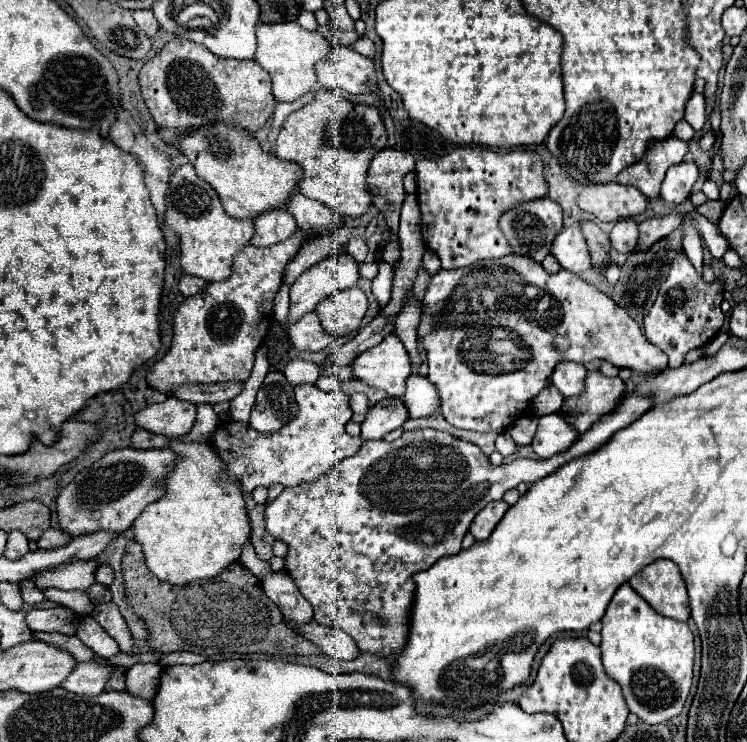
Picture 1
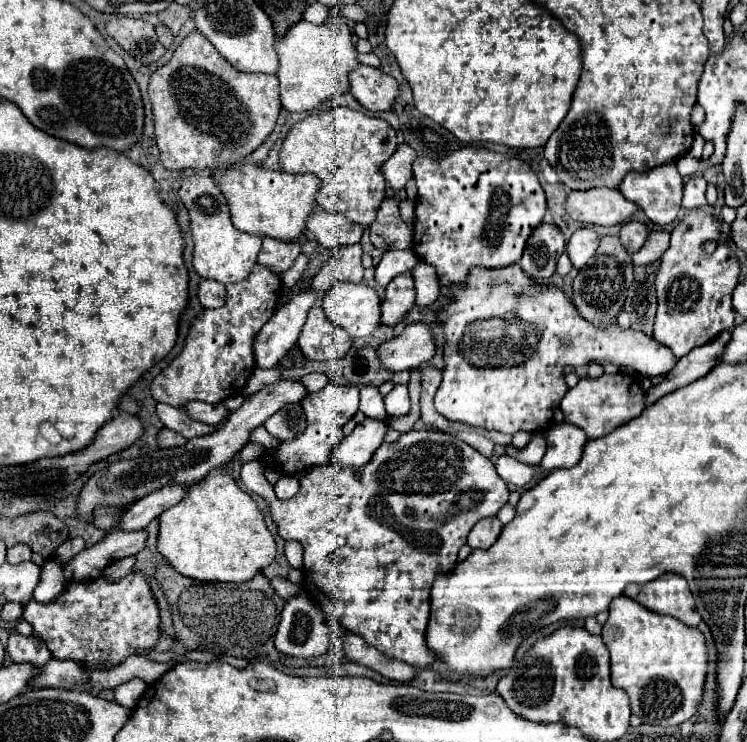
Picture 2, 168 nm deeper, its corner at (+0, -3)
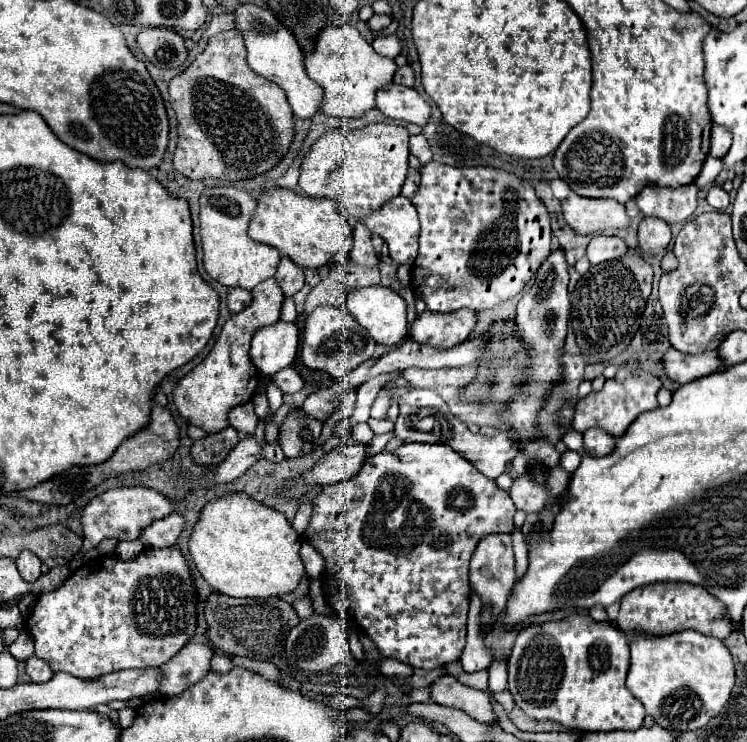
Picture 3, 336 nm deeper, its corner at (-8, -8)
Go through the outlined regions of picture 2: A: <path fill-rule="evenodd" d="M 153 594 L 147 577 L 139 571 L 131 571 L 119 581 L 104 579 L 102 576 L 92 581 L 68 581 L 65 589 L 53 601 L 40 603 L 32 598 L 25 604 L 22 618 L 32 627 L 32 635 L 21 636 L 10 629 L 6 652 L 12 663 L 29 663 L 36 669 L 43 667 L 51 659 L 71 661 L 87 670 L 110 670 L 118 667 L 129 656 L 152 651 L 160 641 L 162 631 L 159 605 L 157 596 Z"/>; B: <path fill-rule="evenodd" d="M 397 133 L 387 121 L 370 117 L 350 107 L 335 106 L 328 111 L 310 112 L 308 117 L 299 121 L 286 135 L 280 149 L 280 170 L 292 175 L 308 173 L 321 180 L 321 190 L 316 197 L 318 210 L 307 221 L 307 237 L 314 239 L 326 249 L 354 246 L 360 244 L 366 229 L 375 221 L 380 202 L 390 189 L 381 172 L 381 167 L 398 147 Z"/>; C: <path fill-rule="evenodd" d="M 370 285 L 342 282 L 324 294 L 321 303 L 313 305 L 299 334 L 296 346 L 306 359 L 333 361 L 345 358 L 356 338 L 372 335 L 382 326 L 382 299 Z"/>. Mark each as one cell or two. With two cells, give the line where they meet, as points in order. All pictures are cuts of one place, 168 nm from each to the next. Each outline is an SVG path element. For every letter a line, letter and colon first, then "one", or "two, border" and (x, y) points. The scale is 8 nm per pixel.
A: two, border (32, 633), (46, 645), (52, 658)
B: two, border (319, 209), (323, 208), (342, 214), (351, 221), (357, 222), (365, 230)
C: two, border (321, 303), (326, 315), (355, 338)

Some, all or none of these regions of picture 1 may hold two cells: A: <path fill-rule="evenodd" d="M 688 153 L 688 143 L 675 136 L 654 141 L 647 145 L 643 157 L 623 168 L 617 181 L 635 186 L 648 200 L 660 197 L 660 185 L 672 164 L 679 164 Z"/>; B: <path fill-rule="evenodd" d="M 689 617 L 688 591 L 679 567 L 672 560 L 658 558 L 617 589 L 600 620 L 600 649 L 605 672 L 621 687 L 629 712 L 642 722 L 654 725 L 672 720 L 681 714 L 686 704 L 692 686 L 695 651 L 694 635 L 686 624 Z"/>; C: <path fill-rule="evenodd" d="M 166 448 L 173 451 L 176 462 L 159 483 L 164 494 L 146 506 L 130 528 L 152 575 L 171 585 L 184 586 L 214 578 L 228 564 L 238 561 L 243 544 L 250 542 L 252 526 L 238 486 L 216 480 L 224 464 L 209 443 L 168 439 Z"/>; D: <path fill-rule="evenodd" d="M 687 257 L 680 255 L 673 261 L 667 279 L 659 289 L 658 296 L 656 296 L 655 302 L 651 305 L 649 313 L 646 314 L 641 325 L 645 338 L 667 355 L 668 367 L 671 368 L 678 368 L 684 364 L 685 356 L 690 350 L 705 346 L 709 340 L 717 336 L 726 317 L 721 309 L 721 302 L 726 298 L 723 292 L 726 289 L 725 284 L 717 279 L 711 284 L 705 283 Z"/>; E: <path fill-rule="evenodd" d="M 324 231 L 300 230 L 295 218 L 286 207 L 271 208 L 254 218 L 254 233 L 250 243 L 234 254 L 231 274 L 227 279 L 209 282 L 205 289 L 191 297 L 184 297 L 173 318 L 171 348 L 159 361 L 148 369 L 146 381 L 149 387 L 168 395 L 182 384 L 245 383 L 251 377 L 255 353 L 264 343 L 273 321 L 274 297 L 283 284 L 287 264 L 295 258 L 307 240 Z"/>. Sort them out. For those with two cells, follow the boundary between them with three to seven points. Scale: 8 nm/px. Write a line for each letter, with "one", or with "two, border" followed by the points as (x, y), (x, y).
A: one
B: two, border (628, 582), (657, 612), (685, 622)
C: one
D: one
E: two, border (298, 229), (285, 239), (267, 246), (258, 246), (250, 243)

